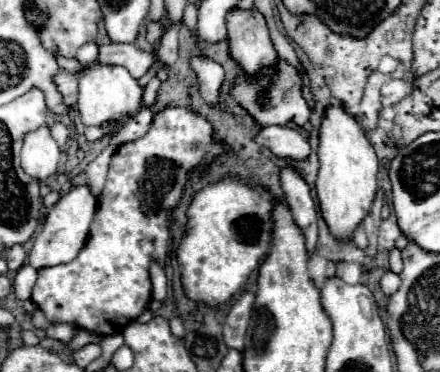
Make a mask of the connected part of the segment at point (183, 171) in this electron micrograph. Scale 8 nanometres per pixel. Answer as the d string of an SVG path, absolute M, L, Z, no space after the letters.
M166 107L154 115L152 127L144 137L124 143L116 149L84 249L70 263L38 271L38 281L30 299L46 313L50 323L74 323L80 329L88 329L98 335L116 335L122 333L126 325L146 309L152 297L148 267L152 261L162 265L166 261L170 243L168 213L176 207L182 195L182 189L188 181L188 171L224 153L224 145L216 143L212 133L212 125L204 117L188 111L186 107Z

